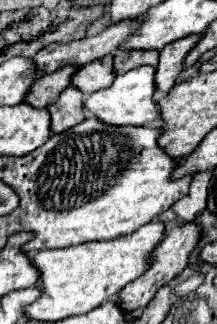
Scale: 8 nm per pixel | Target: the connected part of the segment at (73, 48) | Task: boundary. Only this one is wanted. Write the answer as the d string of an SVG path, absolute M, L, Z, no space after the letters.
M120 21L120 25L110 25L94 37L84 37L70 43L52 43L38 51L32 61L42 73L54 73L56 69L66 65L82 67L96 61L98 57L114 53L116 45L120 45L120 41L124 41L124 37L132 33L132 25L136 25L136 21Z

